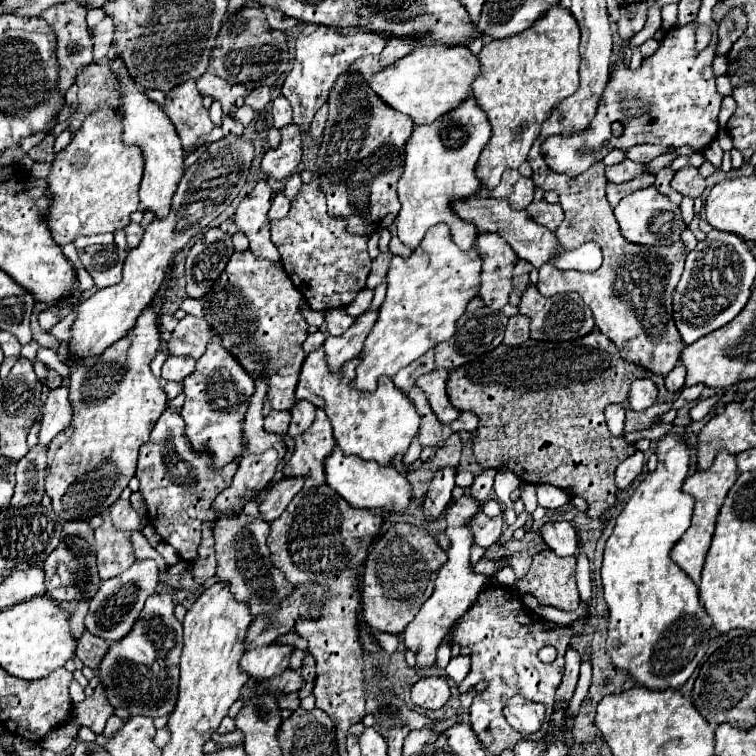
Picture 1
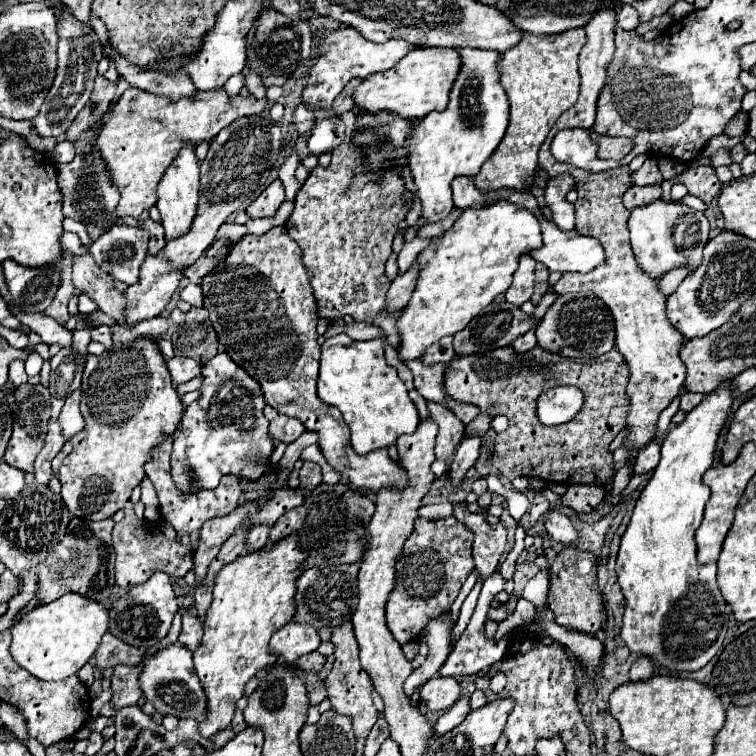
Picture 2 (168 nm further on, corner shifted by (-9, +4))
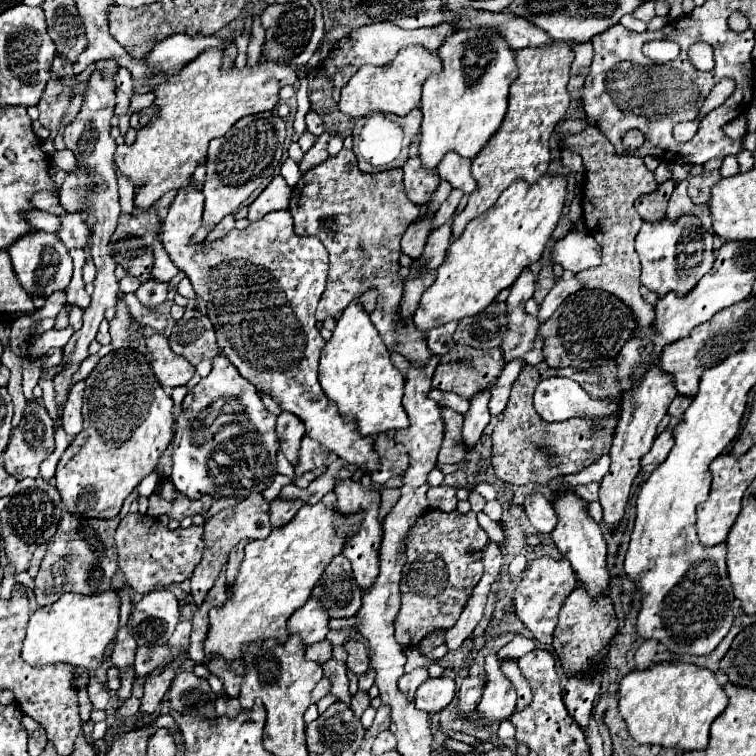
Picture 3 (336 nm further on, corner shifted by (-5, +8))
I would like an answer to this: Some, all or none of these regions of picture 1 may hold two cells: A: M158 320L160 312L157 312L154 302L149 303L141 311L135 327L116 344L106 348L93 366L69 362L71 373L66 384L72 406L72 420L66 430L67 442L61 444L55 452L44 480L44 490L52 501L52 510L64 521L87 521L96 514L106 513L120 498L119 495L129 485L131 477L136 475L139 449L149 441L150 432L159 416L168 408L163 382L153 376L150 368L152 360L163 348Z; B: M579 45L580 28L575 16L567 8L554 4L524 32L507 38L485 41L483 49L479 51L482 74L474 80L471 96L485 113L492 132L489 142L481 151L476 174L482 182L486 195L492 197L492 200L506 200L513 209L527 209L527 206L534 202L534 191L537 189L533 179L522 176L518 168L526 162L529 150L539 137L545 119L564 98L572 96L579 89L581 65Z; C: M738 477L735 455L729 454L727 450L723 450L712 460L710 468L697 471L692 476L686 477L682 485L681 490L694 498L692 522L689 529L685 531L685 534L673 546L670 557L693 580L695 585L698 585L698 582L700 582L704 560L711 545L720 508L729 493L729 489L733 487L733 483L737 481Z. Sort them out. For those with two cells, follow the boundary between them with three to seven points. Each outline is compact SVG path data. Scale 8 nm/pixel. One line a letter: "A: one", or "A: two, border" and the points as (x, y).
A: one
B: two, border (517, 169), (506, 169), (498, 182), (493, 187), (485, 190)
C: one

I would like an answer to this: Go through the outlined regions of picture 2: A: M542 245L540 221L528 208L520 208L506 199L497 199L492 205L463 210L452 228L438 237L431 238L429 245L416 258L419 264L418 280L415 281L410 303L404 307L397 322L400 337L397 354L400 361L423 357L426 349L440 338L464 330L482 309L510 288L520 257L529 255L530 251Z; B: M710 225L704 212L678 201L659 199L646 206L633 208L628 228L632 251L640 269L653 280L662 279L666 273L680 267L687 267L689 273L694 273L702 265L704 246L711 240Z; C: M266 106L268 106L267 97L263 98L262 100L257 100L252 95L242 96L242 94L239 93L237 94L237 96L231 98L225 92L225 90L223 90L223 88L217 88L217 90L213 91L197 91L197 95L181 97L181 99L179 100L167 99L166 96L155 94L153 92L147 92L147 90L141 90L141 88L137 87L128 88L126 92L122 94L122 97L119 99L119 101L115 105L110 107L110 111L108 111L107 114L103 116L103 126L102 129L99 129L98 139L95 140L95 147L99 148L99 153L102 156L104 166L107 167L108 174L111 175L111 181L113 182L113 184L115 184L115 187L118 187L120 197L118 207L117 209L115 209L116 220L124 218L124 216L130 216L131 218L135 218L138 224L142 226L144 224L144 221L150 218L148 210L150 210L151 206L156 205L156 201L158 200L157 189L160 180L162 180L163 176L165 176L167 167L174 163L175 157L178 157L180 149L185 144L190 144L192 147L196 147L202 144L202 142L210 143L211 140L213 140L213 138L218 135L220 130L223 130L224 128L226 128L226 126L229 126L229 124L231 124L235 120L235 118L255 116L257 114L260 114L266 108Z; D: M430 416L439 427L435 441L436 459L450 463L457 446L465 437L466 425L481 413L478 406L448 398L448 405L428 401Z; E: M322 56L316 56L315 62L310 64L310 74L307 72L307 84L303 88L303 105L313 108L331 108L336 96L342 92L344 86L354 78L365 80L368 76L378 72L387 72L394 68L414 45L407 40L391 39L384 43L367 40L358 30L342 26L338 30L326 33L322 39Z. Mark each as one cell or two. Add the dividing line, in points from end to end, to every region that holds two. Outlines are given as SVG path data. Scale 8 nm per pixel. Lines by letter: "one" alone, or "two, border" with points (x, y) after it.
A: one
B: one
C: one
D: two, border (446, 407), (456, 416), (465, 425)
E: one

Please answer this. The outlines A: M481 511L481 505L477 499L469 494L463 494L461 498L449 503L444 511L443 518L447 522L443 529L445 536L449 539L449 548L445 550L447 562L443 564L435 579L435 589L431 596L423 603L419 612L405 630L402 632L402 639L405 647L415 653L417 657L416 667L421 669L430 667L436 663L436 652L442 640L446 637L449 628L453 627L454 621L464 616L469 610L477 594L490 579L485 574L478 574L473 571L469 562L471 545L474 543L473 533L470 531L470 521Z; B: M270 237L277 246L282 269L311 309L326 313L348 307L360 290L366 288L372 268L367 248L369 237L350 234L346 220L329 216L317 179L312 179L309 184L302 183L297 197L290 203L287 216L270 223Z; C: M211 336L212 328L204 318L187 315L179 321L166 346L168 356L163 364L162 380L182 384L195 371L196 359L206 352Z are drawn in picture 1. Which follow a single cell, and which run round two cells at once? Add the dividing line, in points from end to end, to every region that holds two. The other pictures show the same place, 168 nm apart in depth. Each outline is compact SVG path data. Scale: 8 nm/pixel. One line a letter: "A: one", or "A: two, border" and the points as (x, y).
A: one
B: one
C: two, border (168, 353), (191, 355), (195, 359)

